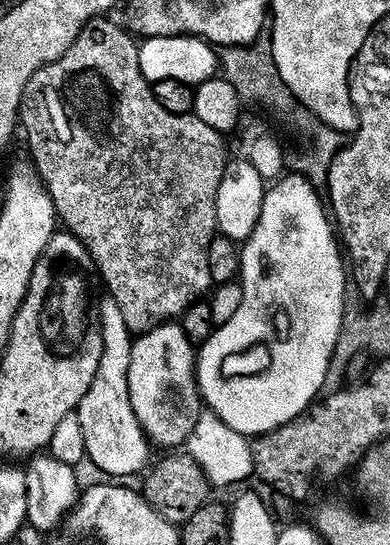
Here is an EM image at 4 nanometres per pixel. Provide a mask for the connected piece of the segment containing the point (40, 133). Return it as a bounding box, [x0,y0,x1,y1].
[19,18,227,334]

